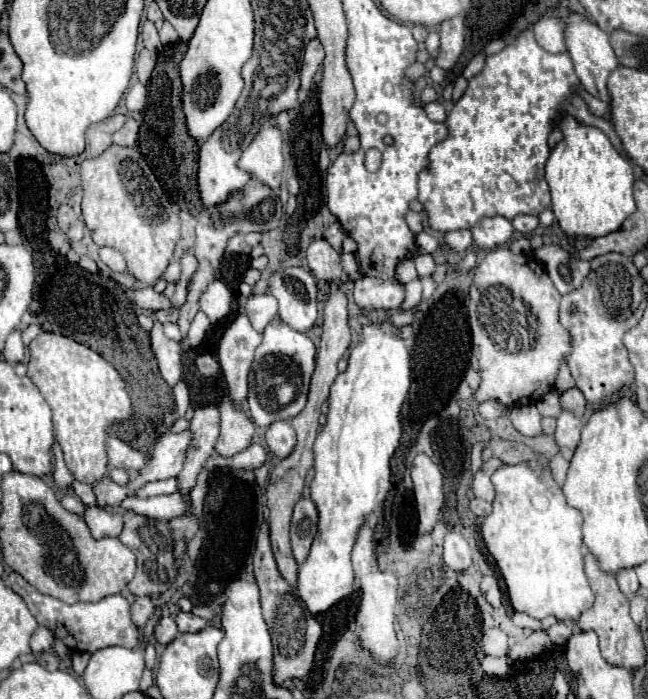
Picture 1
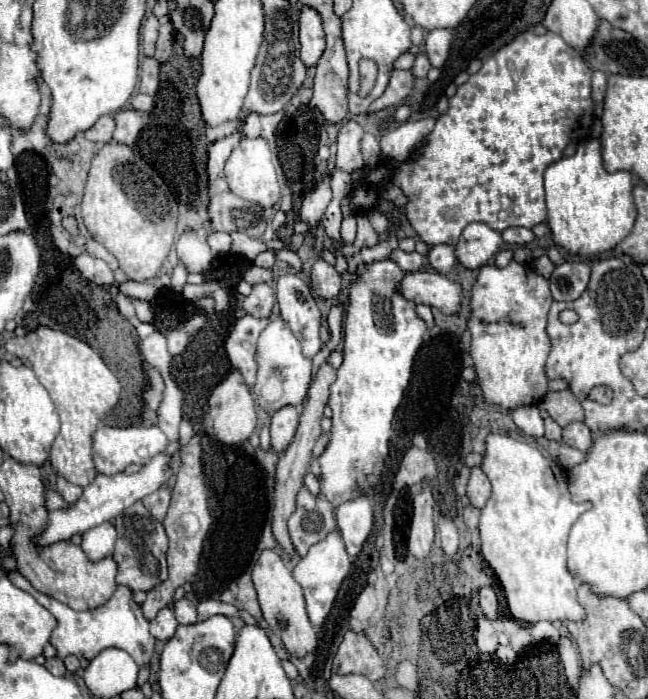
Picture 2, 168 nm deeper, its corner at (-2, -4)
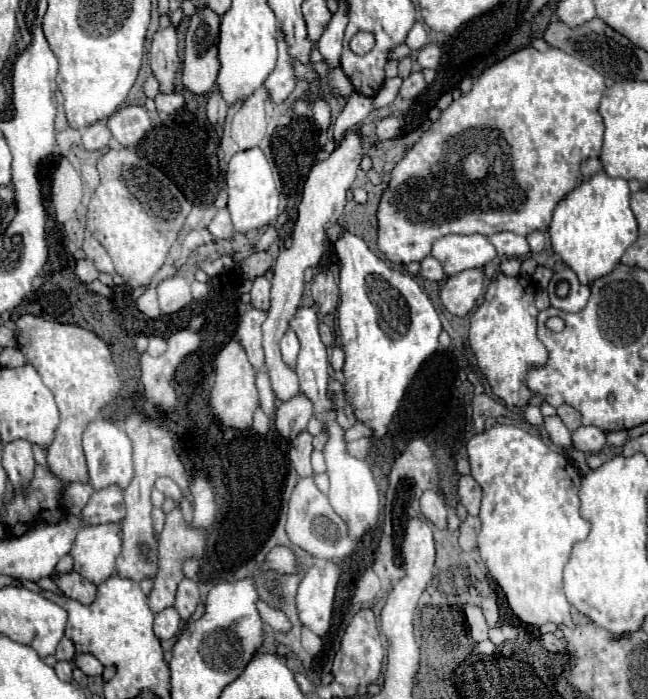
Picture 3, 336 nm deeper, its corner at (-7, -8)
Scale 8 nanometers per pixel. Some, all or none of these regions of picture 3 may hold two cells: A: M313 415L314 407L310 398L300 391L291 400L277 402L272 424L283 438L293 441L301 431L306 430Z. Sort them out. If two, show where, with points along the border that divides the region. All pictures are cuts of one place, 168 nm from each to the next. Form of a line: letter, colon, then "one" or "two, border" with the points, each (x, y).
A: one

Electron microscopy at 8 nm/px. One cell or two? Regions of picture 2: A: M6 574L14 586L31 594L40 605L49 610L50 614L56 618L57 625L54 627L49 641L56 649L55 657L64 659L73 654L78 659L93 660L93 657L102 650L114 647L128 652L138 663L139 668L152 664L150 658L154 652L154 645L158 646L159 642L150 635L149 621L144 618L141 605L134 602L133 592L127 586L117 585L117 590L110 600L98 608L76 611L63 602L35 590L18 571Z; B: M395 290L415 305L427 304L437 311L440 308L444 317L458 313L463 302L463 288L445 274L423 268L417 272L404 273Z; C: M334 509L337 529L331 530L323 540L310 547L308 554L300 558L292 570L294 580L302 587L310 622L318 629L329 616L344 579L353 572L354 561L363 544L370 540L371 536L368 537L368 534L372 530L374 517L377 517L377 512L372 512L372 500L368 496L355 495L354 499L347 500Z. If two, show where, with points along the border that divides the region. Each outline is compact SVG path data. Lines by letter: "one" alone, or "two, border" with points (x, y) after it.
A: one
B: one
C: two, border (337, 529), (341, 534), (345, 550), (354, 560)

